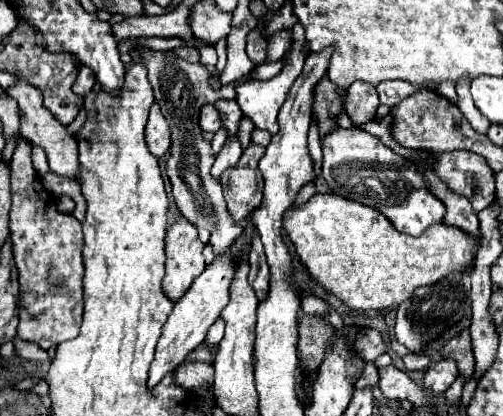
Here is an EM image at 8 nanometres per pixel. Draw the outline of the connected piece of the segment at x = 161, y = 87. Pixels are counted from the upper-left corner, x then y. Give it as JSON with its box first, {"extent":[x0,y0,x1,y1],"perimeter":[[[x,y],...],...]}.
{"extent":[141,48,241,256],"perimeter":[[[143,48],[141,56],[143,56],[141,62],[149,70],[149,82],[153,86],[155,100],[161,104],[163,116],[171,126],[171,156],[167,160],[167,176],[173,186],[173,198],[181,214],[193,226],[207,228],[211,232],[211,246],[215,256],[219,256],[223,254],[223,250],[227,250],[227,246],[235,242],[235,238],[239,238],[241,226],[237,226],[233,218],[227,214],[221,184],[215,182],[215,178],[211,178],[209,174],[213,166],[213,152],[211,152],[211,144],[201,138],[199,110],[201,106],[213,104],[219,98],[235,98],[237,82],[231,82],[221,90],[213,90],[207,84],[209,72],[203,64],[189,64],[177,58],[171,50],[153,52],[149,48]]]}

